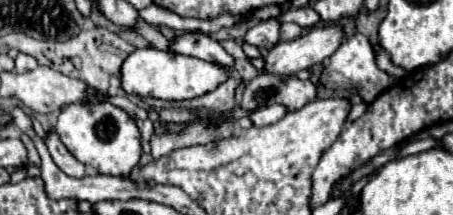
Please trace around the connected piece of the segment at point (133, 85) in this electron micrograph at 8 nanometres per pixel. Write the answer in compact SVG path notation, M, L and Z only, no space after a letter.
M154 47L136 49L124 59L120 67L120 81L126 93L140 95L140 97L166 99L166 101L184 101L184 99L200 97L208 91L214 91L220 83L224 83L226 77L228 77L228 69L220 69L214 63L208 63L196 57L164 53Z

